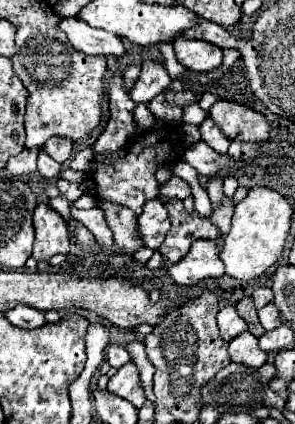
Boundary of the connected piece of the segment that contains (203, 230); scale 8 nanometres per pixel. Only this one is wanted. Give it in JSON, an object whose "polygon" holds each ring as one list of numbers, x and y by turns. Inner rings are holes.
{"polygon":[[166,200,166,210,172,220,172,230,168,232,166,240,158,248,166,258,164,268,178,262,188,252,188,248,194,240,218,238,218,228,210,220,198,216,196,212,188,214,182,206,182,200]]}

